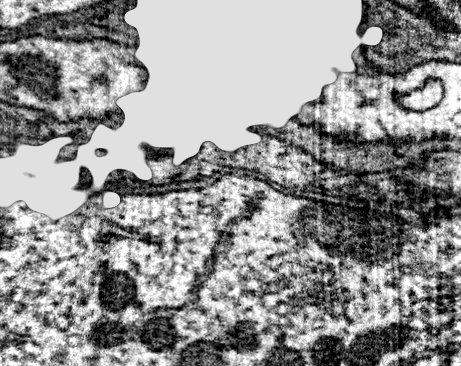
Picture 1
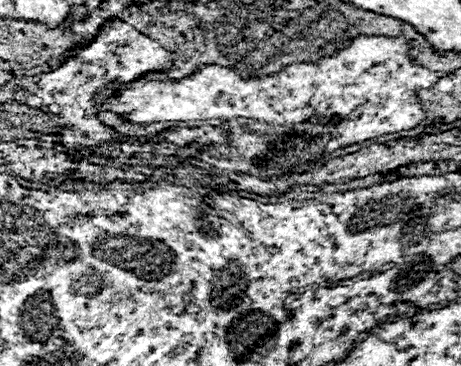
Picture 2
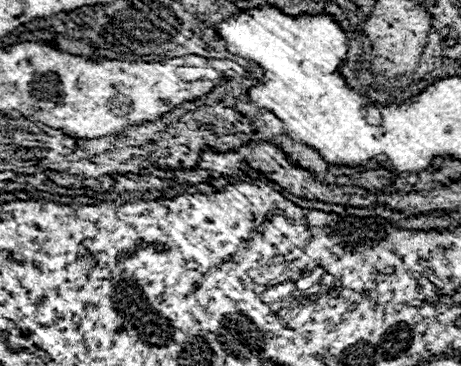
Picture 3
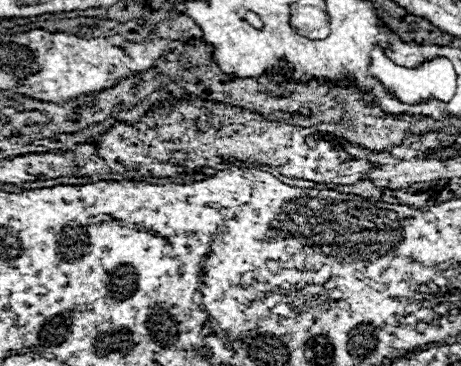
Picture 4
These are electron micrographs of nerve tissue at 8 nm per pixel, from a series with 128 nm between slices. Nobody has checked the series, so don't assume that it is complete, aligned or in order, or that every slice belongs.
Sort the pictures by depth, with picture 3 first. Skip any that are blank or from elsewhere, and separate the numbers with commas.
3, 1, 4, 2

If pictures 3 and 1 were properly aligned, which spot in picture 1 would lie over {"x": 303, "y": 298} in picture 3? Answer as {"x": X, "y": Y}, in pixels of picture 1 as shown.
{"x": 308, "y": 294}

